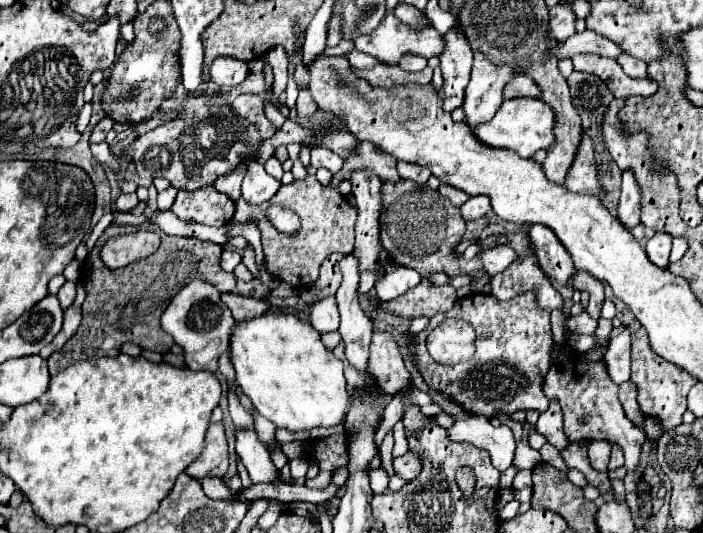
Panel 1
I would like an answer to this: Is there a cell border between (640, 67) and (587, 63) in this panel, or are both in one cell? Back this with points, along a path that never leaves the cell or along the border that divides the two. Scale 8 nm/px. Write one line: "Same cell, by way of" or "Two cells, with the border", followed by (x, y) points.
Two cells, with the border (617, 60), (617, 62), (622, 66), (622, 69), (624, 69), (624, 73), (627, 73), (630, 77), (633, 77), (635, 79), (648, 79)

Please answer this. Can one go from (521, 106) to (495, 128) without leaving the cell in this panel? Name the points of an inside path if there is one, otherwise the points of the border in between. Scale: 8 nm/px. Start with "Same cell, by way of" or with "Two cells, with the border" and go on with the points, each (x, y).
Same cell, by way of (512, 123)

